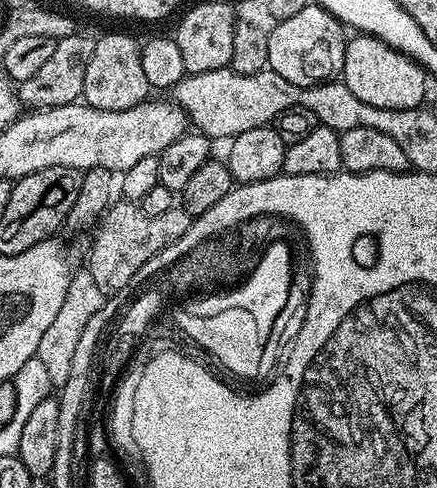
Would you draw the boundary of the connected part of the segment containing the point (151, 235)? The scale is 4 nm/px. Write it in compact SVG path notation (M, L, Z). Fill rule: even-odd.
M117 200L98 222L86 270L94 275L95 282L106 295L116 295L119 289L126 288L136 276L143 274L144 264L155 259L167 245L182 239L192 220L182 207L173 207L162 215L148 215L135 201Z

